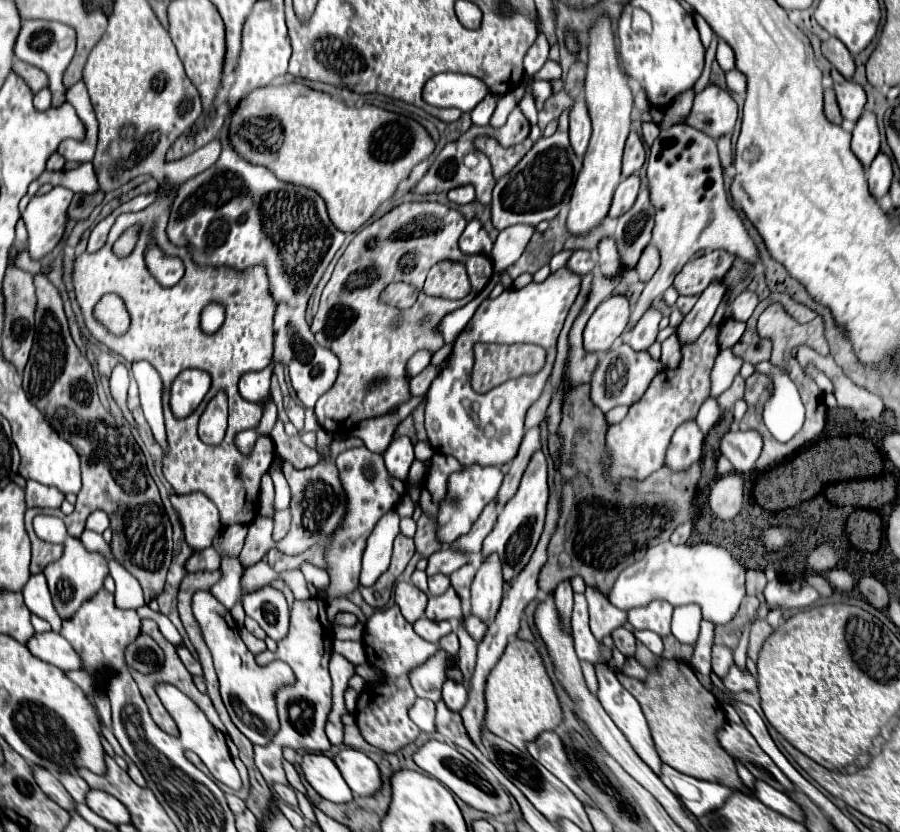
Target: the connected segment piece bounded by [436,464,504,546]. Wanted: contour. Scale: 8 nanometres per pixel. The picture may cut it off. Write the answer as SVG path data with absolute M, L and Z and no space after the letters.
M480 464L464 466L462 470L450 474L448 492L446 492L444 500L440 502L438 522L436 522L436 540L442 546L450 546L460 536L470 532L470 526L478 520L478 516L484 508L484 502L490 502L498 494L498 488L500 488L502 478L504 478L498 474L502 474L502 470L498 466L480 466Z

